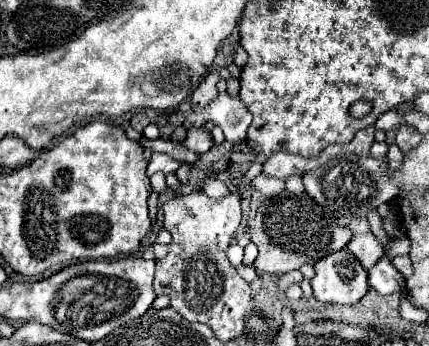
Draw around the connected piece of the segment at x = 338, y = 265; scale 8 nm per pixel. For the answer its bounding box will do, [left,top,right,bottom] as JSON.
[311,249,369,305]

